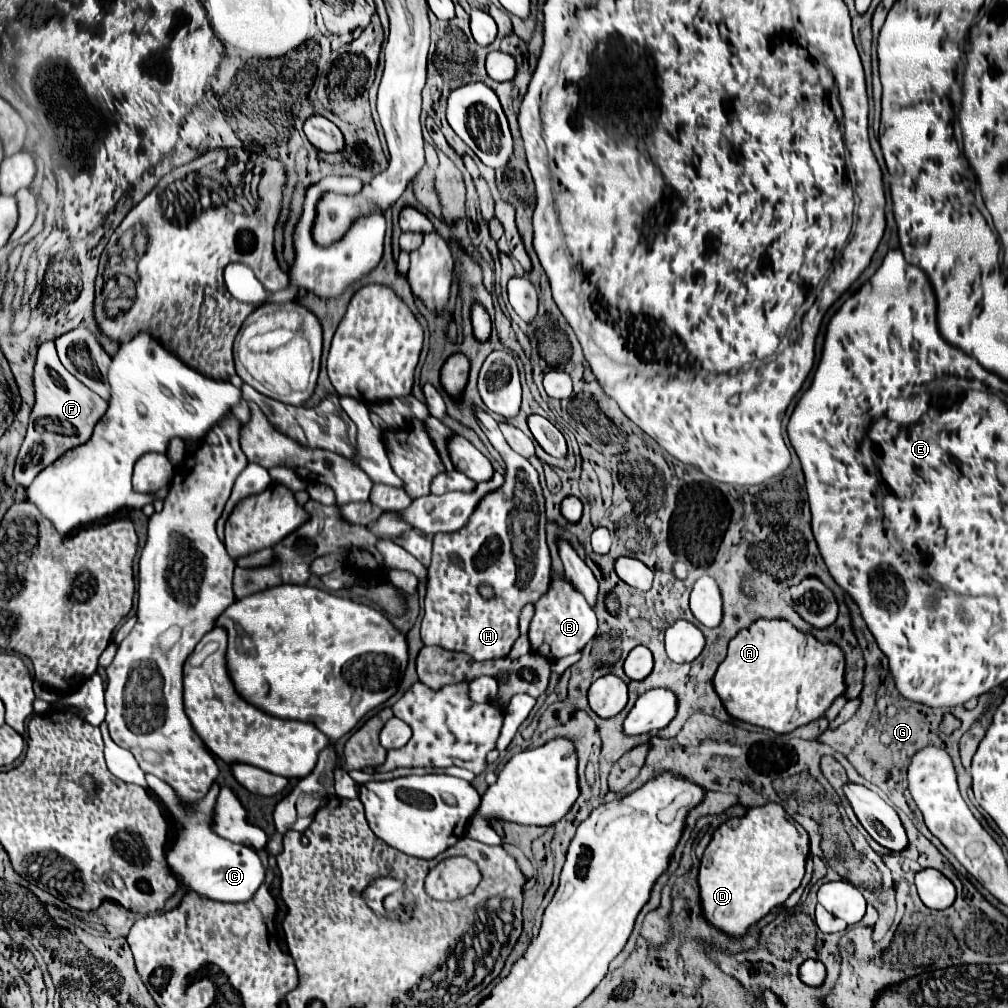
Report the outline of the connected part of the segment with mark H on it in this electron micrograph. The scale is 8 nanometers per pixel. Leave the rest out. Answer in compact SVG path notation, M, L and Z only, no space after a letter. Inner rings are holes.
M477 410L477 420L493 448L505 462L505 482L501 488L493 490L493 494L485 494L485 500L481 500L481 506L477 506L473 518L469 518L469 526L465 526L465 530L457 530L457 534L437 534L437 538L433 538L433 560L429 566L425 614L421 620L421 640L423 644L437 644L447 650L465 652L475 660L493 660L505 658L513 642L519 638L521 608L529 602L537 602L547 592L551 580L551 556L545 542L545 498L537 470L529 464L529 460L509 448L493 416ZM513 512L517 512L517 552L511 530L515 524ZM481 584L493 588L493 598L479 596Z

